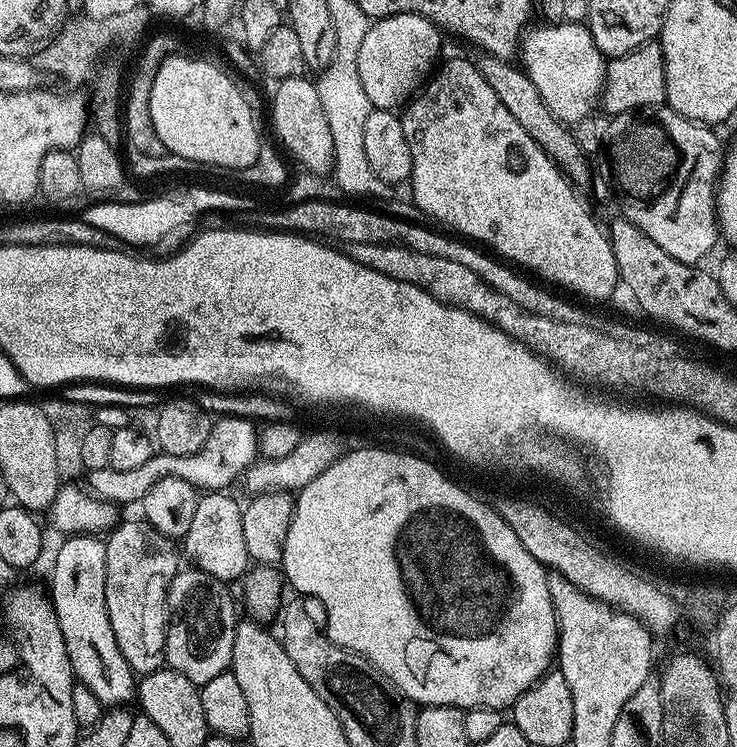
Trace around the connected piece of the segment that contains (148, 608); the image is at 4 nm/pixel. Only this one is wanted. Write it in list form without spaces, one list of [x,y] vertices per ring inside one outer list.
[[[143,518],[137,520],[128,520],[117,523],[116,527],[107,533],[104,545],[106,546],[106,610],[110,614],[110,626],[114,626],[114,638],[118,638],[118,650],[122,650],[122,658],[126,658],[128,665],[132,667],[133,672],[137,674],[147,674],[156,672],[160,668],[165,667],[164,643],[166,642],[166,634],[168,633],[168,581],[176,575],[181,567],[182,560],[178,555],[177,545],[166,534],[162,534],[158,530],[154,530],[154,526],[150,526],[148,521]]]

